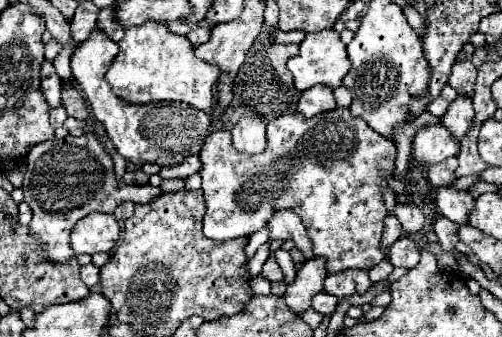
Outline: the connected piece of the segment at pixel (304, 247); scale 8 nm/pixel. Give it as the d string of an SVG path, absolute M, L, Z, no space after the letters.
M292 209L276 211L276 213L272 215L272 219L268 221L268 227L270 227L270 241L272 241L272 239L284 239L284 241L294 239L296 247L298 247L300 251L304 251L306 259L314 257L314 255L312 255L312 249L310 249L312 243L310 243L308 235L306 235L306 229L304 229L300 217L298 217Z

